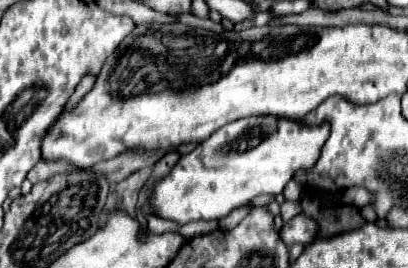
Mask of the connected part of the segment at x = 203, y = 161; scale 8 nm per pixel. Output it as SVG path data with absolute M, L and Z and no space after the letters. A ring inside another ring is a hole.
M275 116L241 118L219 128L191 154L181 156L171 174L155 184L151 206L157 216L173 220L179 226L193 220L219 220L259 194L281 194L299 170L315 166L327 138L327 122L307 126L299 120Z

